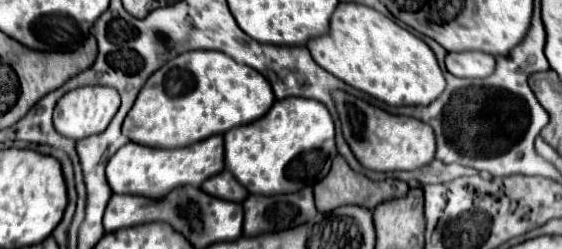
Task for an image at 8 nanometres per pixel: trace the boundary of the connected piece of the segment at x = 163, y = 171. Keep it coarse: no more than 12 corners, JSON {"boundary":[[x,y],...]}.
{"boundary":[[220,134],[186,148],[134,142],[106,166],[112,192],[160,200],[224,170]]}

